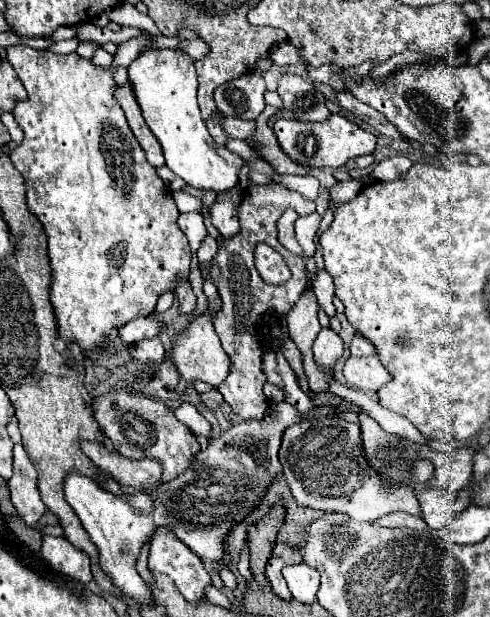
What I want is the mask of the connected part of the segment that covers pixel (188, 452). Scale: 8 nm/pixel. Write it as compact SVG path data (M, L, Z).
M150 366L136 370L132 378L120 382L118 388L110 388L108 394L102 394L92 400L92 416L100 424L102 432L110 438L118 454L132 460L142 460L142 458L160 460L164 466L162 482L170 482L176 476L184 474L188 468L192 468L200 444L196 436L190 432L190 428L178 422L172 408L142 392L136 392L136 386L146 386L152 378L154 378L154 370Z

